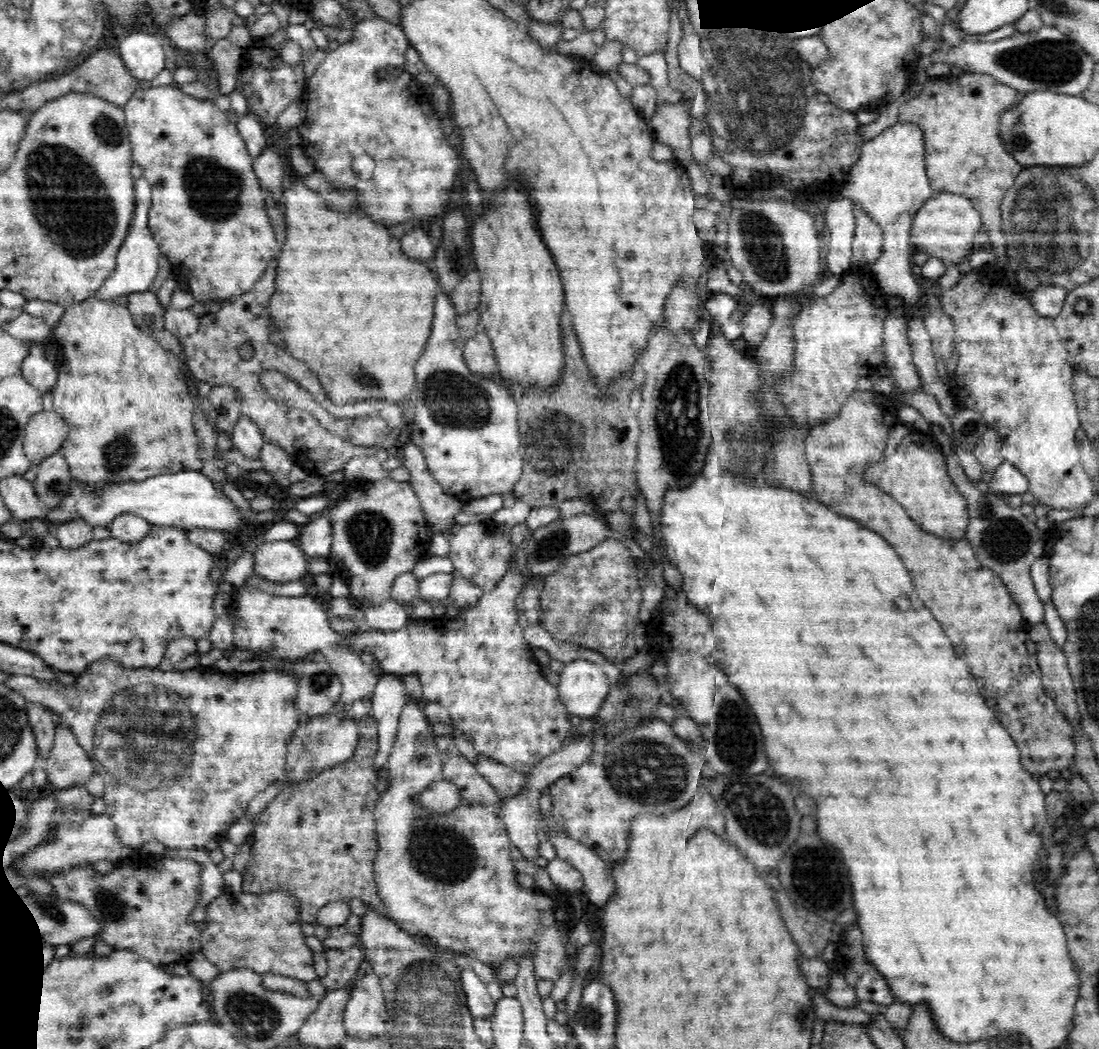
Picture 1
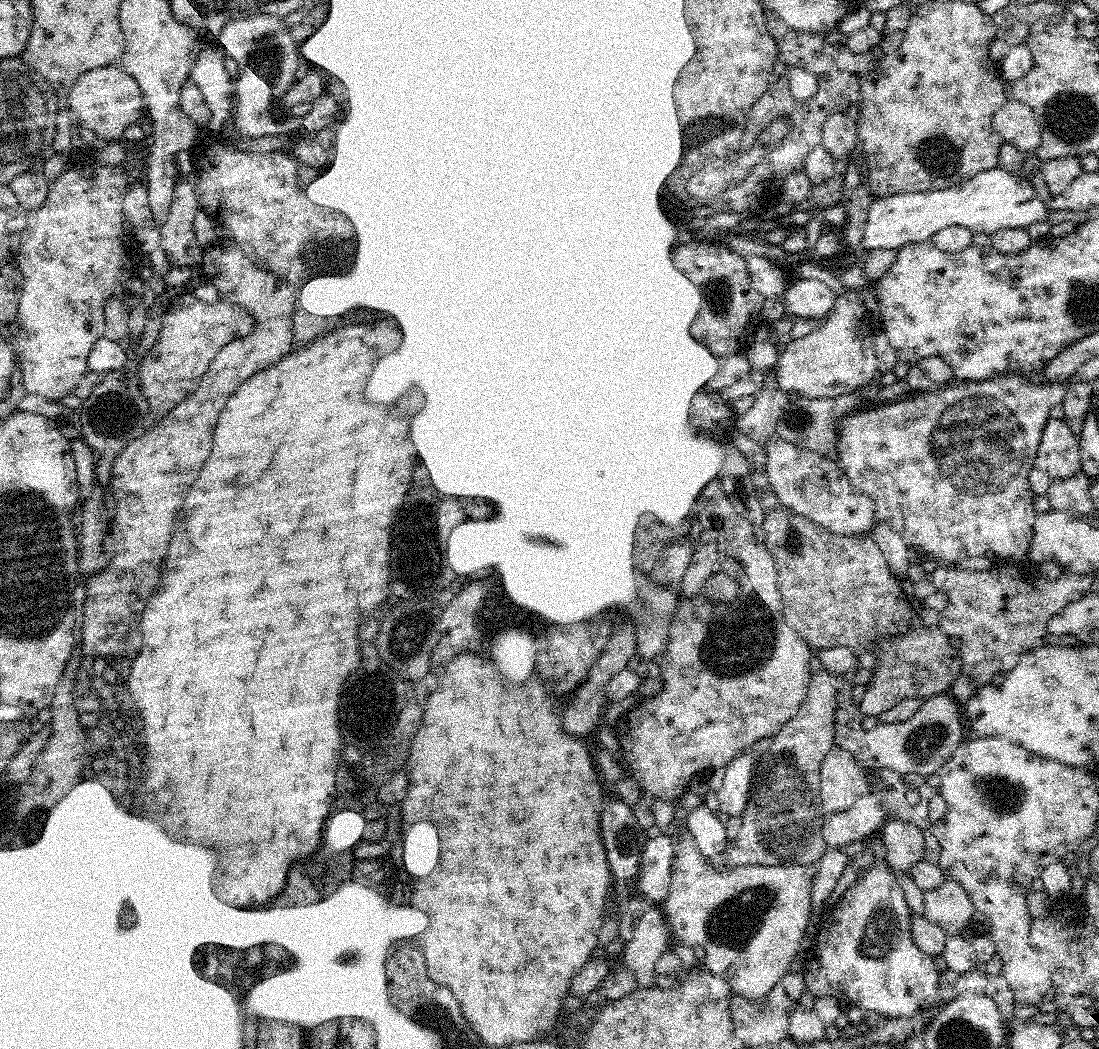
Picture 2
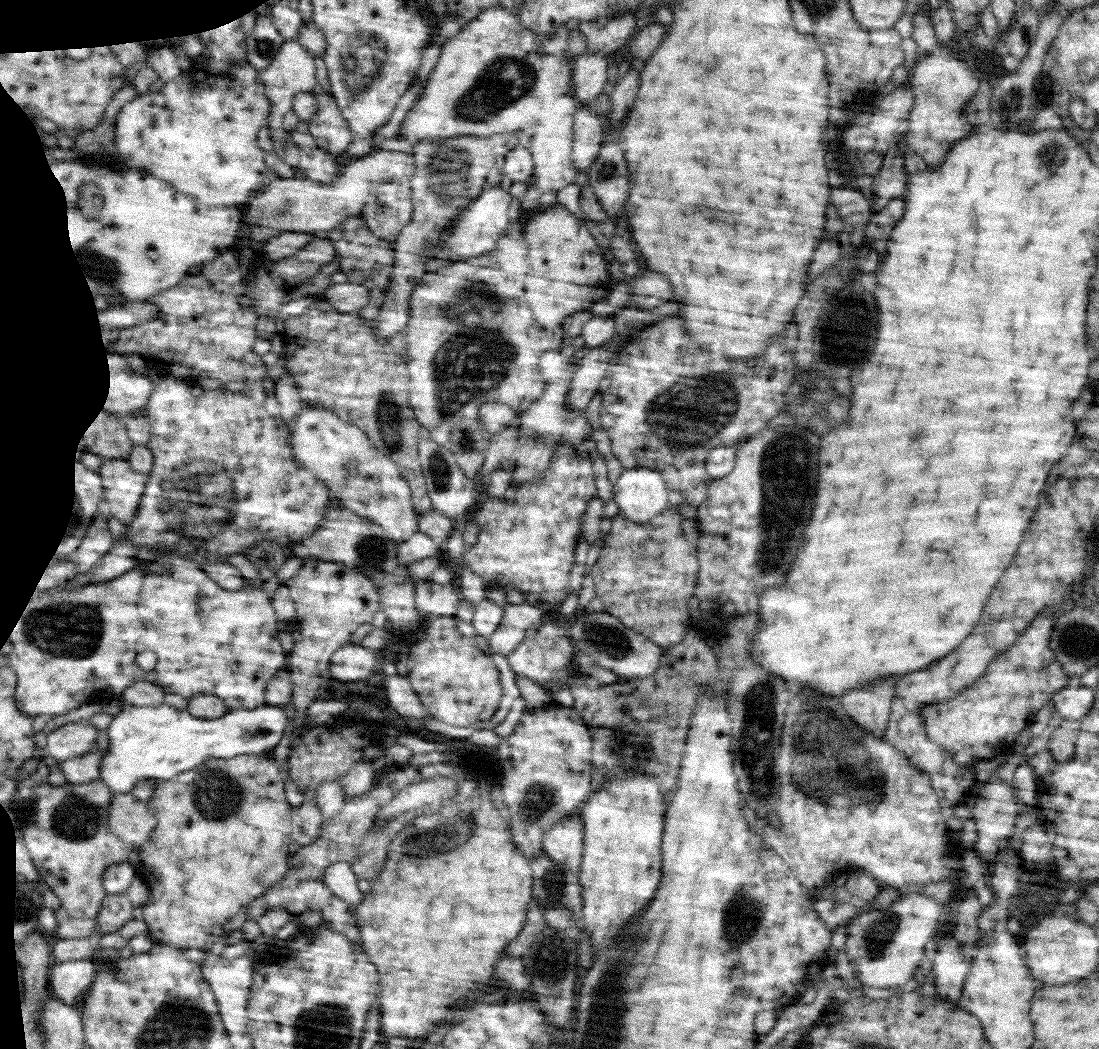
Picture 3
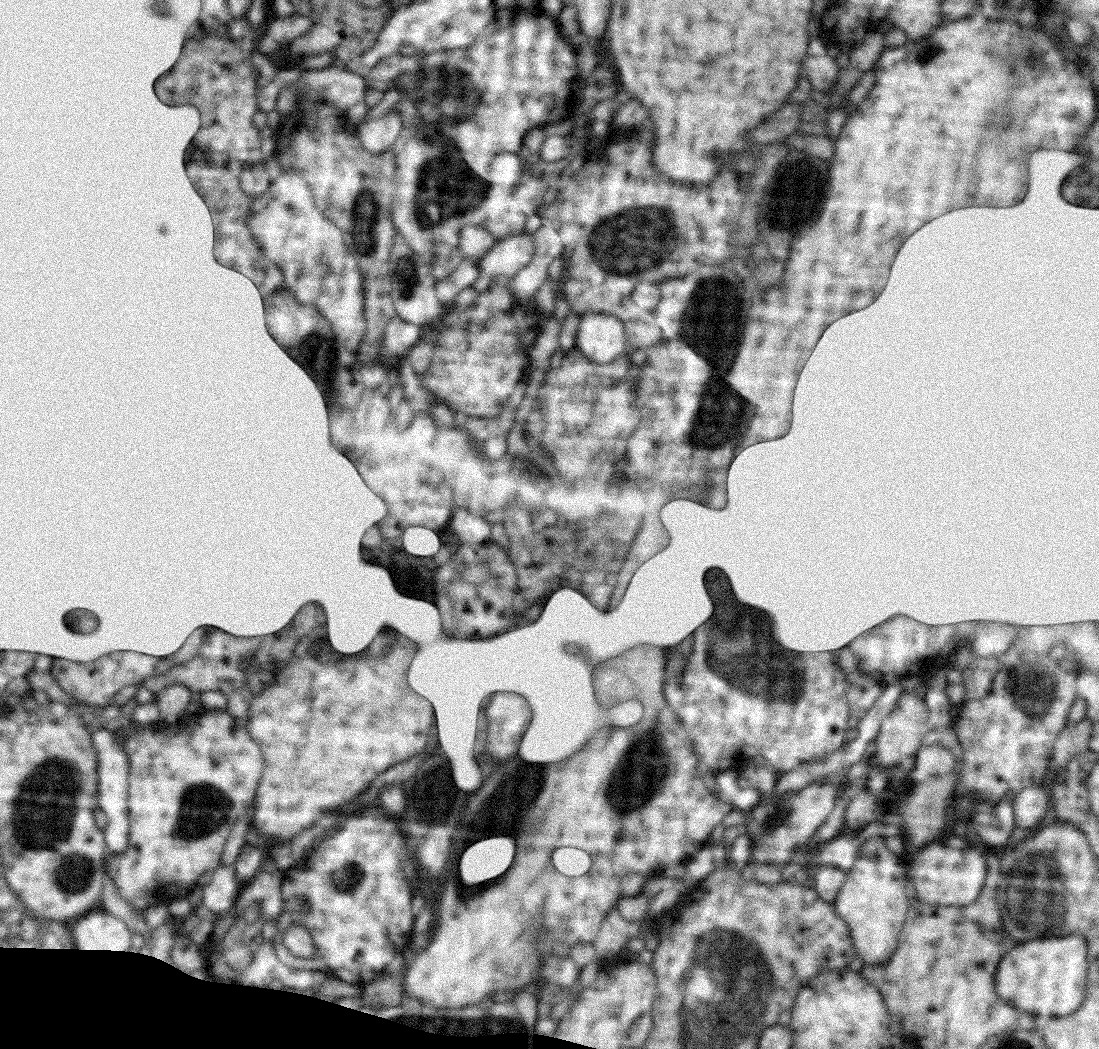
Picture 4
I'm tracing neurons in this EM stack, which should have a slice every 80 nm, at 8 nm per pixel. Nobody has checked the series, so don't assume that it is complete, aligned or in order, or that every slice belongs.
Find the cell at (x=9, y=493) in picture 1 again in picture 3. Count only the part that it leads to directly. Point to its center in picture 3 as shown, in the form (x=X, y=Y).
(x=78, y=770)

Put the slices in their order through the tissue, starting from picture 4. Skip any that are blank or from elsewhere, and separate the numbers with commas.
4, 3, 2, 1

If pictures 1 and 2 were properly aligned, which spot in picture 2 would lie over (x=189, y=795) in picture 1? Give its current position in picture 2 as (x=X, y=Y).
(x=948, y=513)

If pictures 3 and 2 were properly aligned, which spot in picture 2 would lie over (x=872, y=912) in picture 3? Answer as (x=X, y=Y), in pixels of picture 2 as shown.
(x=293, y=124)

